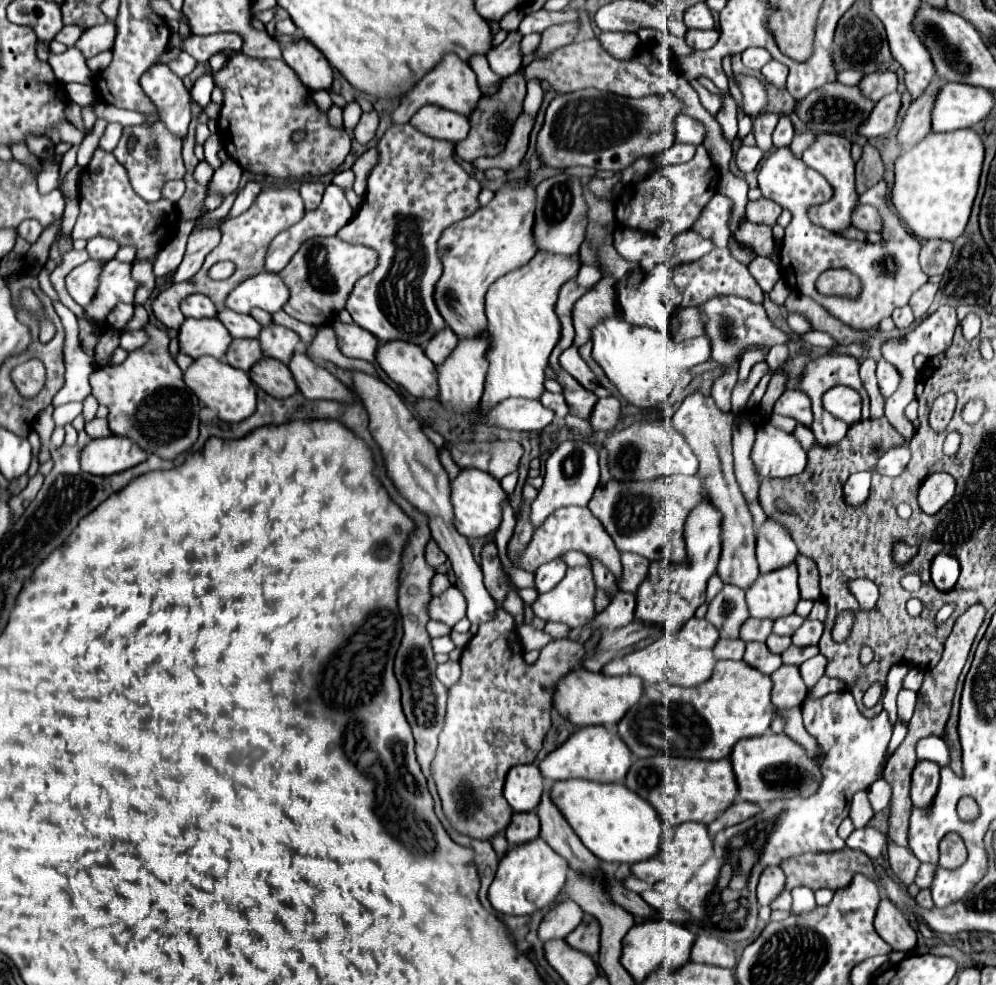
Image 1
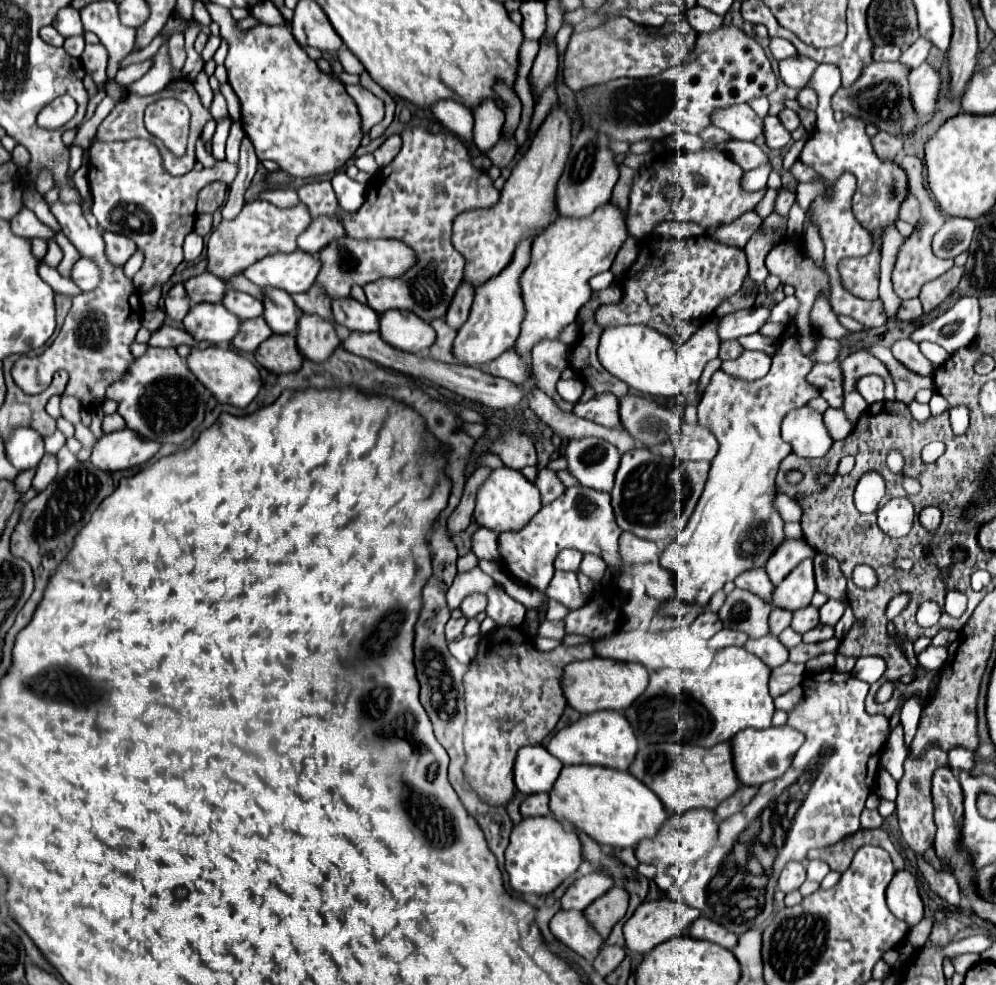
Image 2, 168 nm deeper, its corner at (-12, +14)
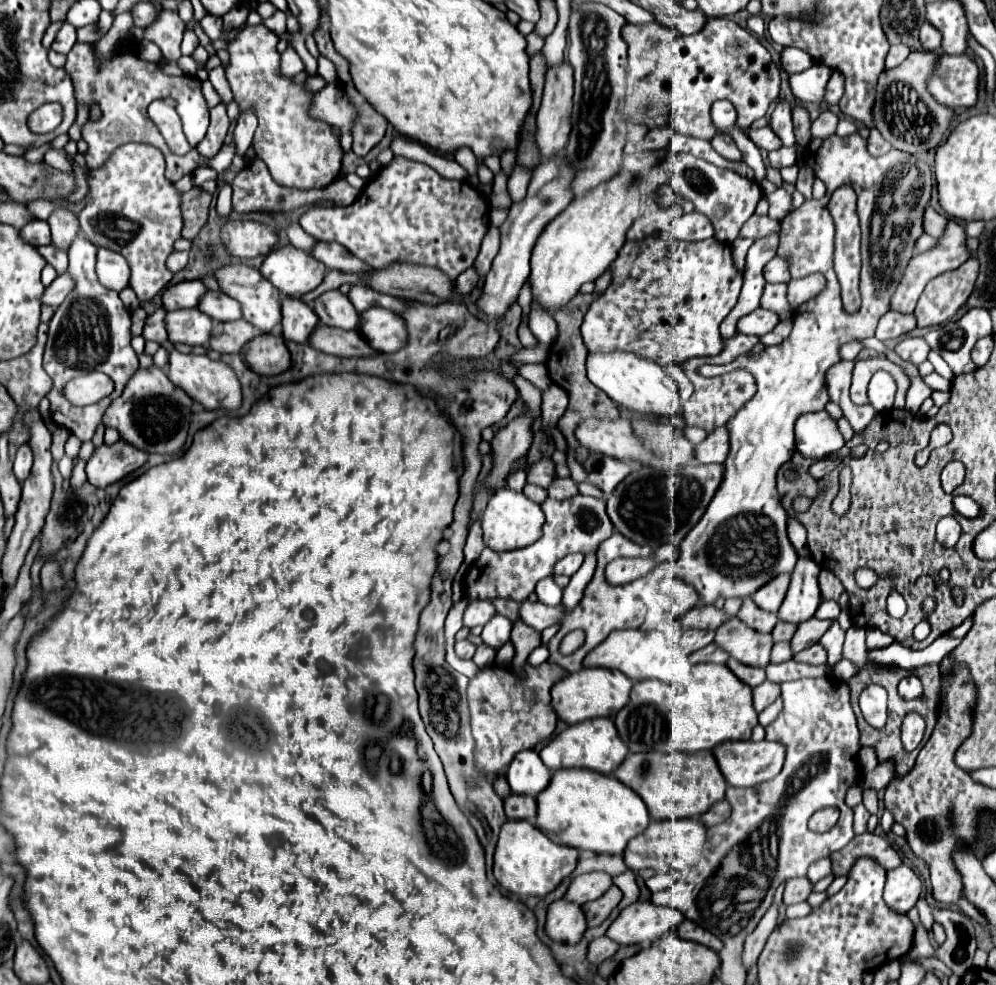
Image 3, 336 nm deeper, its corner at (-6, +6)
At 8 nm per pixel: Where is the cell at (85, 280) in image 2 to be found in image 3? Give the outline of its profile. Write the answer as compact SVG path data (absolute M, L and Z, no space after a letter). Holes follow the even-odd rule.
M68 274L58 276L58 278L44 290L44 294L42 294L42 304L56 308L56 306L68 296L68 292L72 290L72 286L74 286L74 282L72 282L72 278L70 278Z

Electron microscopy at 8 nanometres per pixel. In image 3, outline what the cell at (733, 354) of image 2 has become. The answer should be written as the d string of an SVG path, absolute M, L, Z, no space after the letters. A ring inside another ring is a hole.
M654 232L638 242L626 240L608 270L612 274L610 286L598 302L590 306L582 324L582 338L590 354L630 350L634 354L642 354L642 358L658 362L660 366L668 366L694 356L716 356L722 352L724 344L718 328L736 306L742 288L742 272L734 266L730 246L716 238L690 242L674 240L670 232Z

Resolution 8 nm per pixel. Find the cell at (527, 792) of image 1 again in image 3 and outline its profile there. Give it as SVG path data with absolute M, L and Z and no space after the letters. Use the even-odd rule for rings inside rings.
M534 750L518 752L506 770L506 780L514 794L538 796L548 786L550 778L552 772Z

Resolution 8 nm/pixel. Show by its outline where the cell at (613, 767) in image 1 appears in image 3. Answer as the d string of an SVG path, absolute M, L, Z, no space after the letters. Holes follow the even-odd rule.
M594 718L574 726L568 726L540 752L542 762L552 770L562 768L590 768L600 774L612 774L628 754L628 746L618 738L616 726L610 718Z

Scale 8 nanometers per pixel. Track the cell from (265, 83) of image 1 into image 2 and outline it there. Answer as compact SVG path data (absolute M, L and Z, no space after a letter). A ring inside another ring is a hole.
M212 2L206 4L212 20L220 26L220 36L228 42L228 56L226 56L226 72L228 82L234 88L240 106L242 106L242 128L246 136L252 140L256 148L258 160L274 160L286 174L298 178L310 178L320 174L336 172L354 156L362 142L362 122L360 112L354 100L348 96L344 84L324 74L318 64L306 54L302 46L294 40L290 28L284 26L266 26L258 24L246 32L236 28L236 20L230 16L226 8L220 8Z

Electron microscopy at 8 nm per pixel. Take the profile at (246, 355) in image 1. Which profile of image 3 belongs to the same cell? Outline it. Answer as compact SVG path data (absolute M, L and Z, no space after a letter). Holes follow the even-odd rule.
M246 320L216 322L210 336L210 348L220 354L236 354L254 336L256 328Z

